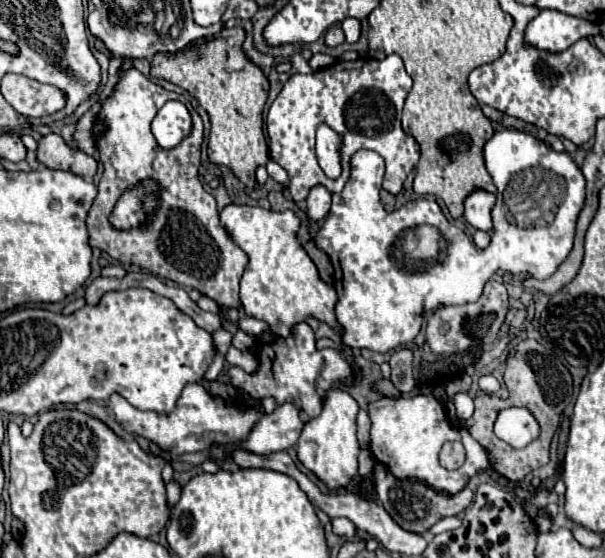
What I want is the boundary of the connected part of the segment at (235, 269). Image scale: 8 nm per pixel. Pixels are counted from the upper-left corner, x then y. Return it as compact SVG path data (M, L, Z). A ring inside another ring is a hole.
M127 66L121 82L115 88L115 94L105 100L99 118L107 124L107 134L97 140L105 172L99 182L99 194L87 216L89 246L107 252L119 262L129 262L139 268L147 268L155 276L191 286L203 296L211 298L221 308L221 312L227 312L229 308L241 308L239 280L247 268L249 258L245 252L241 252L241 248L237 248L237 244L233 244L231 236L221 226L217 202L207 190L203 190L199 182L197 170L203 142L201 116L185 96L153 84L139 70ZM169 100L179 100L189 108L193 116L193 134L177 148L163 150L151 134L151 120ZM143 180L153 180L159 186L157 210L149 216L149 226L135 230L113 228L109 216L117 200L123 196L123 192Z

